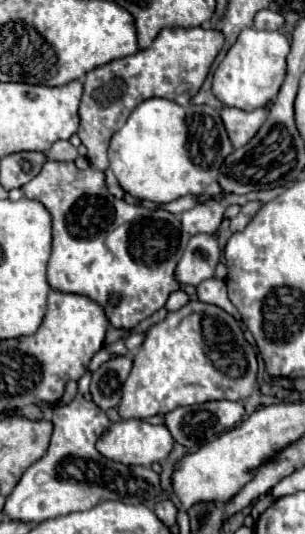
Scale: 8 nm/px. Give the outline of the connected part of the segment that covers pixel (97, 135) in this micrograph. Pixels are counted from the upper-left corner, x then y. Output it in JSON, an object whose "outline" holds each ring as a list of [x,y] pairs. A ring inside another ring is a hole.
{"outline":[[[165,27],[157,35],[157,39],[153,41],[153,45],[149,49],[137,51],[135,55],[129,55],[123,59],[115,59],[107,65],[101,65],[101,67],[89,71],[83,81],[85,91],[83,91],[83,99],[81,99],[81,107],[79,107],[81,125],[79,125],[77,135],[79,135],[81,143],[87,147],[87,159],[91,163],[91,167],[99,169],[99,171],[109,169],[107,147],[109,147],[111,135],[125,125],[131,111],[145,99],[163,97],[163,99],[171,99],[183,107],[189,105],[191,97],[203,85],[203,81],[211,69],[211,63],[215,61],[217,53],[223,47],[223,41],[225,41],[223,33],[215,31],[215,29],[203,29],[203,27],[169,29],[169,27]],[[181,83],[189,83],[191,91],[179,95],[177,87]]]}

